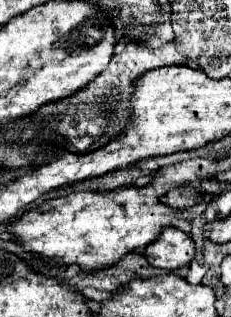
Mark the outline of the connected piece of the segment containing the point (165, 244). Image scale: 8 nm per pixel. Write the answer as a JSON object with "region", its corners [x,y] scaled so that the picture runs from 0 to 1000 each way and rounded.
{"region":[[[745,713],[710,726],[710,738],[693,738],[693,751],[658,763],[623,795],[658,839],[719,852],[814,839],[840,820],[840,801],[848,801],[840,757],[805,732]]]}

